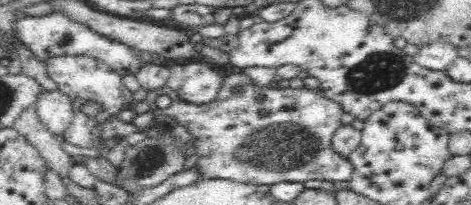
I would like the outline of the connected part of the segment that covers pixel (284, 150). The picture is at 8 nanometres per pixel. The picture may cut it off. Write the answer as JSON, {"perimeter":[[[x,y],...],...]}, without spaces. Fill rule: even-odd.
{"perimeter":[[[241,71],[231,77],[224,77],[217,97],[209,103],[203,105],[185,103],[179,99],[177,92],[165,84],[159,89],[147,92],[145,105],[147,109],[154,110],[155,115],[165,114],[173,119],[173,125],[185,126],[191,132],[193,140],[190,145],[197,150],[195,155],[199,158],[197,167],[200,170],[200,179],[223,179],[256,186],[272,186],[274,183],[303,183],[308,180],[338,183],[350,181],[353,176],[353,165],[347,158],[338,155],[332,146],[334,134],[342,127],[341,115],[344,111],[336,101],[325,97],[320,88],[259,87],[252,83],[244,71]],[[237,87],[241,87],[243,91],[236,93]],[[159,95],[169,95],[172,101],[169,107],[161,109],[155,105]]]}

